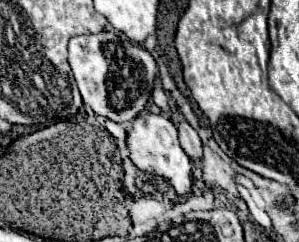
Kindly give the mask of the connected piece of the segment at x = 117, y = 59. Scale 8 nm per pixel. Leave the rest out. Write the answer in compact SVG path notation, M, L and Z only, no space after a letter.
M115 30L73 36L69 40L69 64L83 96L83 104L113 122L129 122L141 114L157 78L153 56L143 46L133 44L125 34Z

